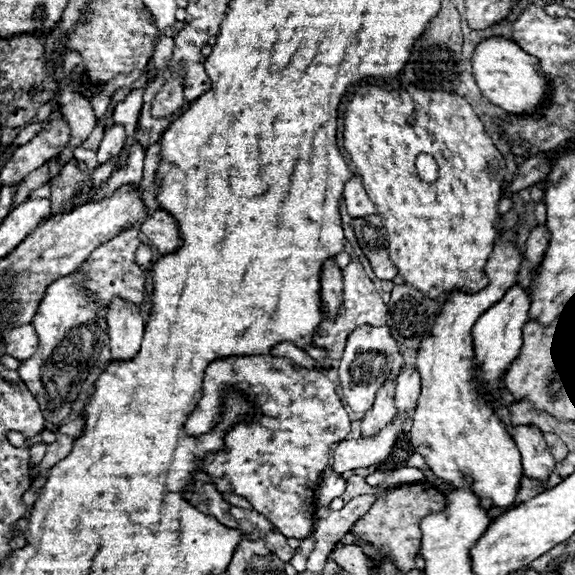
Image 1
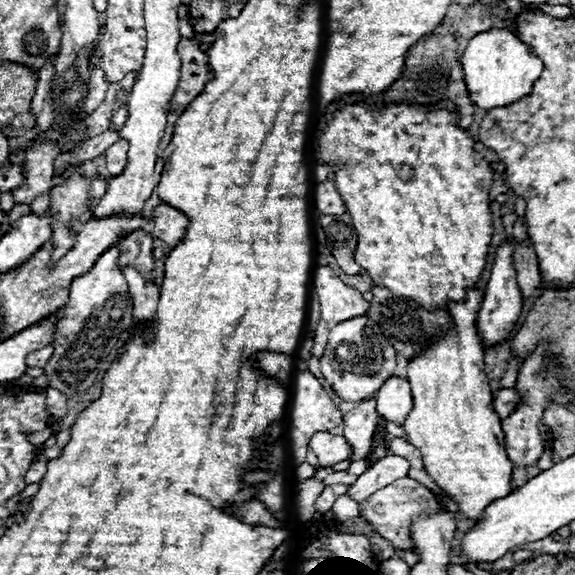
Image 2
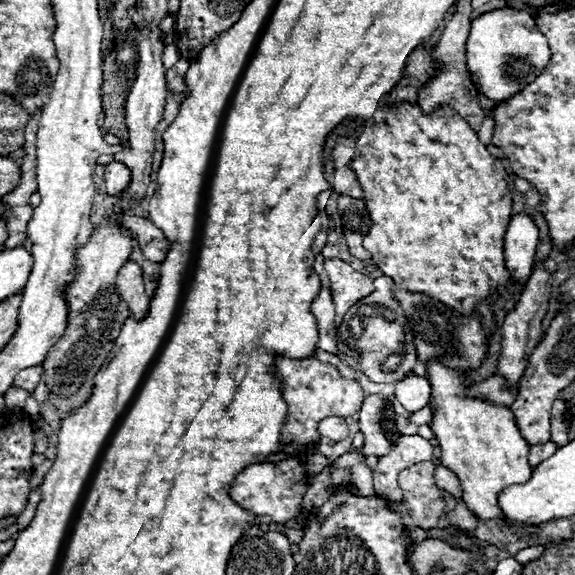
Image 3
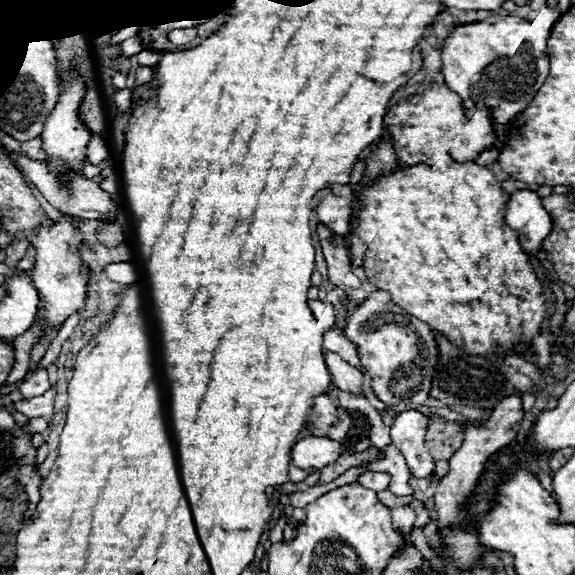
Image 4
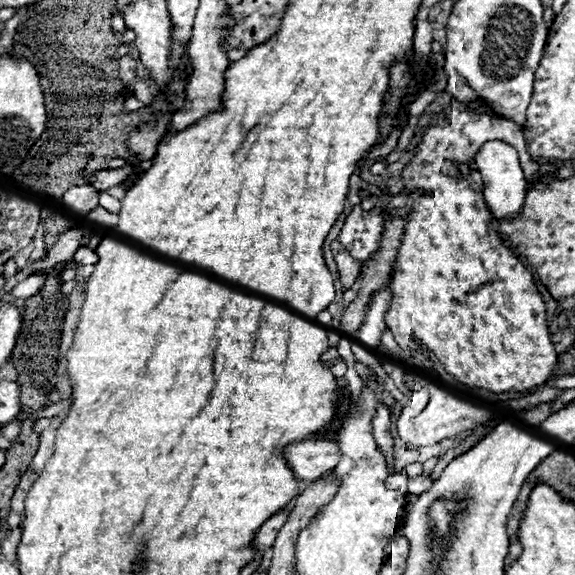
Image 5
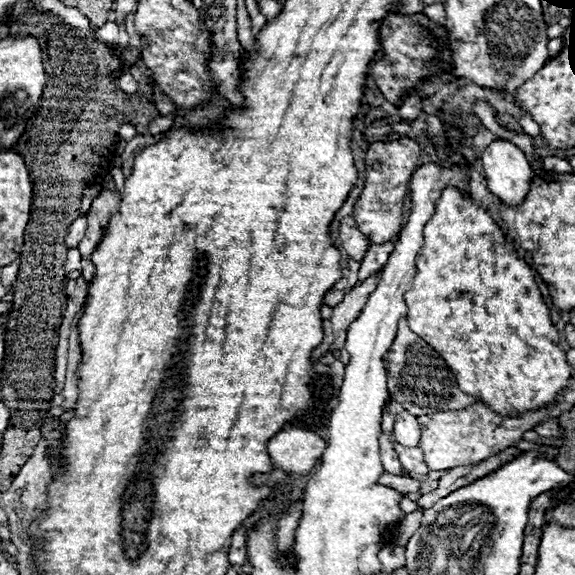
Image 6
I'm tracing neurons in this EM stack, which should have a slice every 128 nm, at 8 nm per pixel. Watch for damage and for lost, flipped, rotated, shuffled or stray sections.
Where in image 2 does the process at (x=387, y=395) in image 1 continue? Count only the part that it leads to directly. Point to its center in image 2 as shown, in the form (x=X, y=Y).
(x=360, y=424)

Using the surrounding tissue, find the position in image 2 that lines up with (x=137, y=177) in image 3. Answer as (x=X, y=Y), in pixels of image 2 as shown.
(x=142, y=159)

